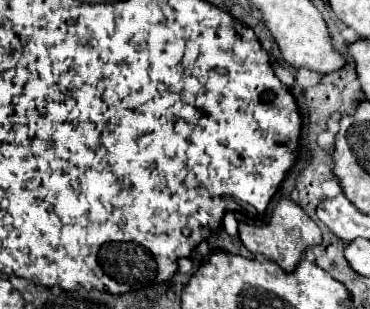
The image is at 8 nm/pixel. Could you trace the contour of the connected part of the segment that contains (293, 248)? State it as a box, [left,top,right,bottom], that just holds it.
[238,199,322,271]

